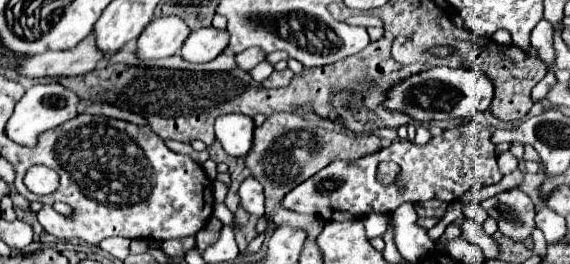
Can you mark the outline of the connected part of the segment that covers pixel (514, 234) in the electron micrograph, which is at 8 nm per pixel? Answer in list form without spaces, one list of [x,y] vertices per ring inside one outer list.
[[[519,189],[499,193],[483,201],[481,207],[489,217],[497,219],[499,231],[513,241],[523,243],[535,231],[535,205]]]

